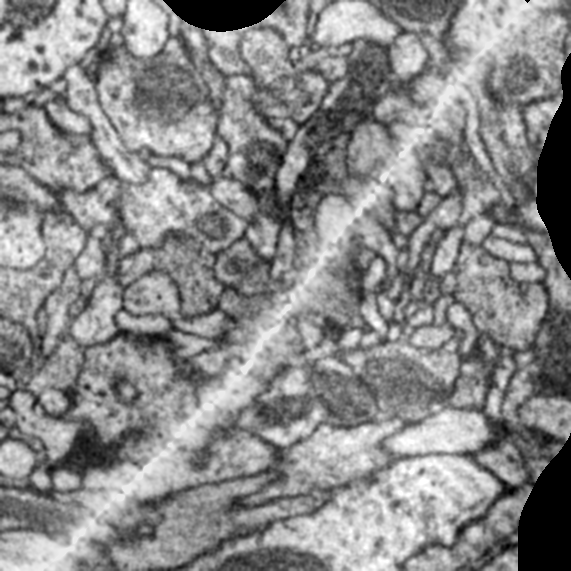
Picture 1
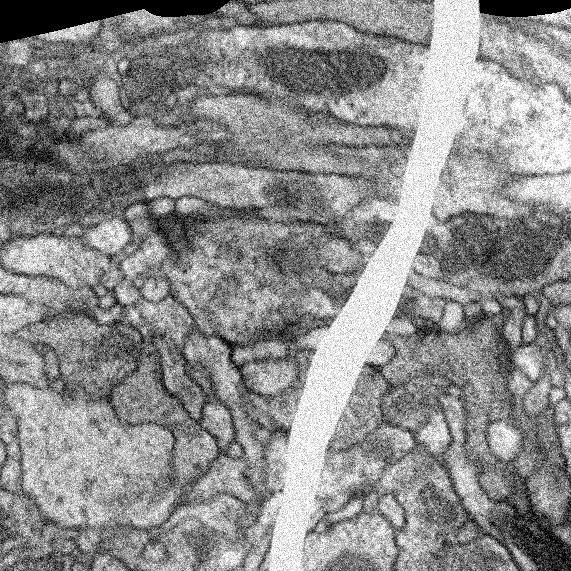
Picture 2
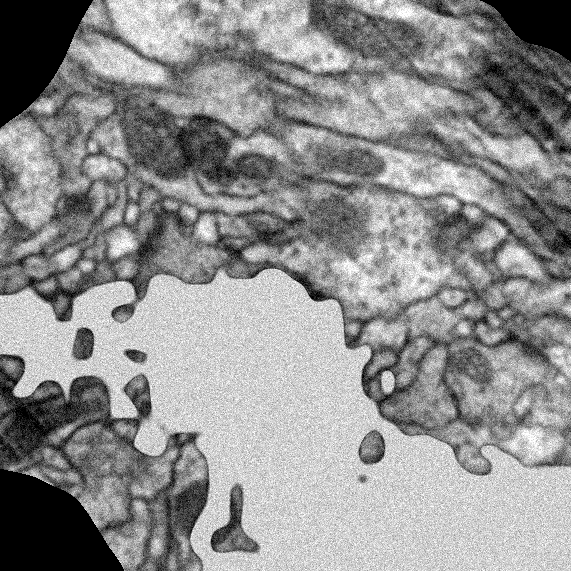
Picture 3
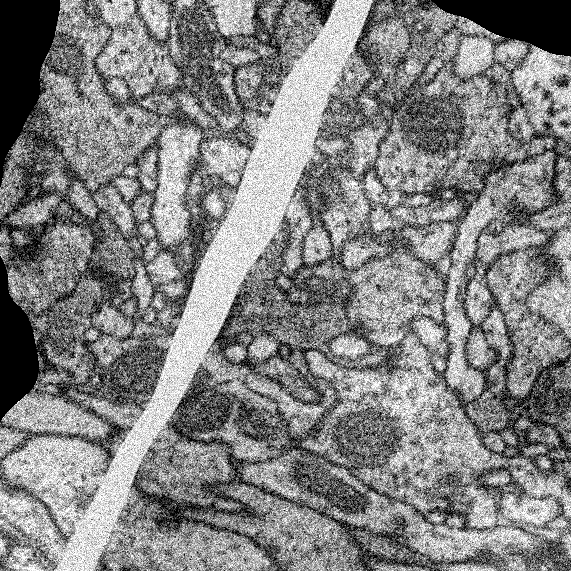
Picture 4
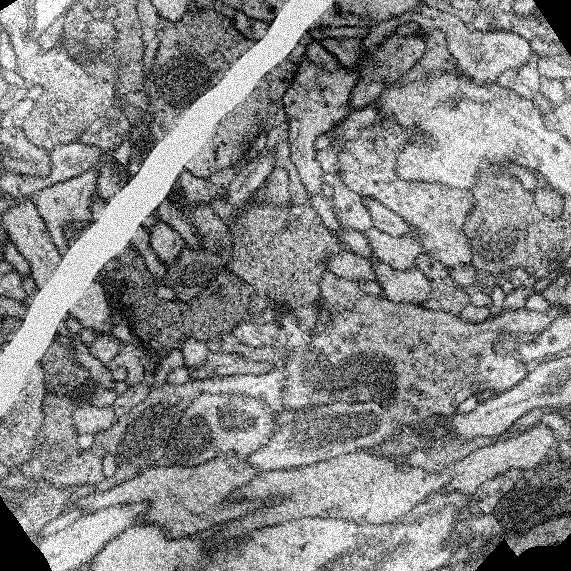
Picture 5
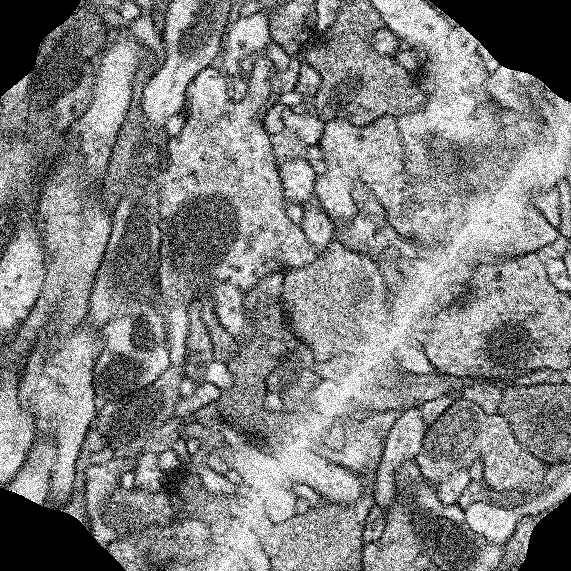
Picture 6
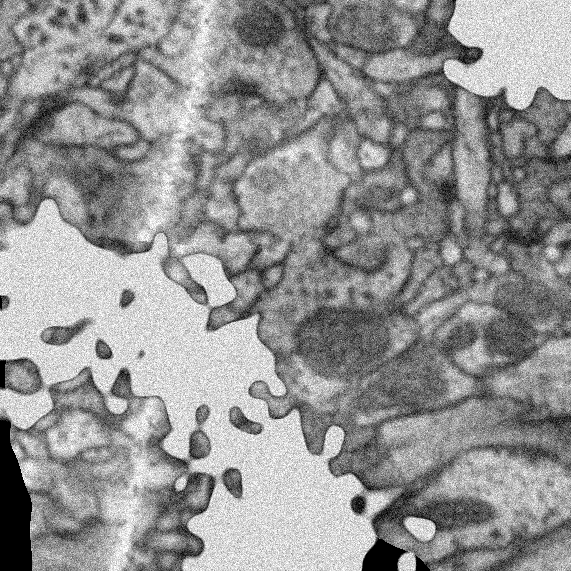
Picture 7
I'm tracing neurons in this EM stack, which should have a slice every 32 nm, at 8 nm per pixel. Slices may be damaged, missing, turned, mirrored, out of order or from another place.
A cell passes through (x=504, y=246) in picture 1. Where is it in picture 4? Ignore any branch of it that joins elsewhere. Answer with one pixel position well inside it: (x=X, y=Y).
(x=37, y=213)

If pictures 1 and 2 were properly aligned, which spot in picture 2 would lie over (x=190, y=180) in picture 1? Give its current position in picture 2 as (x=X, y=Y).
(x=362, y=495)

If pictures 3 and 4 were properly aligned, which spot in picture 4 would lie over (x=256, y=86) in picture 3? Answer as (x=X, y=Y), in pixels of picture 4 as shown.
(x=206, y=490)

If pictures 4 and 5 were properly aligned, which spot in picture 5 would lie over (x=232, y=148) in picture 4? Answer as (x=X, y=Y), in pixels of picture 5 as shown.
(x=64, y=188)

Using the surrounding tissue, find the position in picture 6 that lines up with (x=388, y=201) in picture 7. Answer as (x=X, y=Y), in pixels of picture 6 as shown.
(x=278, y=382)

